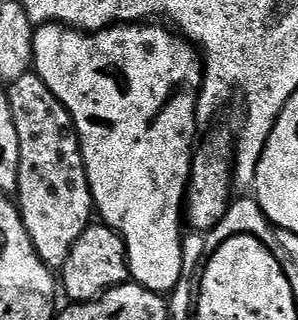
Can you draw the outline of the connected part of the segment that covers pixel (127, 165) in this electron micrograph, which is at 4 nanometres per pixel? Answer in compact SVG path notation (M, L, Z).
M151 21L116 25L114 27L107 27L103 31L92 31L90 33L86 31L76 31L75 28L68 27L61 23L45 23L42 24L38 30L36 30L35 40L33 41L33 57L35 58L33 64L34 74L39 75L41 77L41 81L45 81L45 85L49 85L49 89L53 93L53 97L57 97L57 101L61 101L61 105L65 105L65 109L73 117L75 128L79 134L79 144L83 150L83 160L85 161L85 169L87 170L87 176L89 177L89 189L91 190L91 196L95 202L95 211L97 212L98 218L102 220L102 222L106 223L108 227L114 229L114 231L125 241L125 249L127 250L127 264L131 270L131 279L134 280L134 282L140 283L145 289L157 292L158 295L166 296L168 293L174 292L177 281L183 275L181 273L181 265L183 264L183 241L185 235L184 232L179 232L179 219L181 223L181 216L185 211L187 182L191 179L191 161L197 146L197 135L195 139L195 130L197 130L195 114L197 113L197 105L199 104L199 93L203 90L203 60L200 52L197 50L194 43L187 42L182 35L176 33L174 30L168 29L166 26L156 25Z

